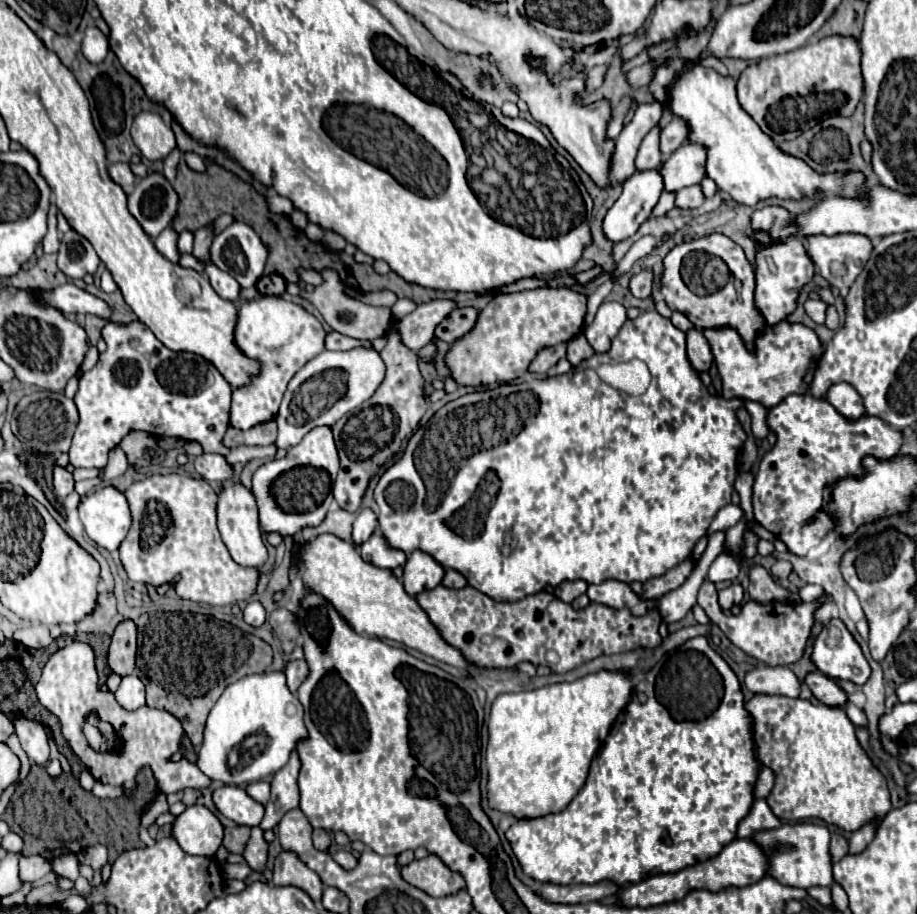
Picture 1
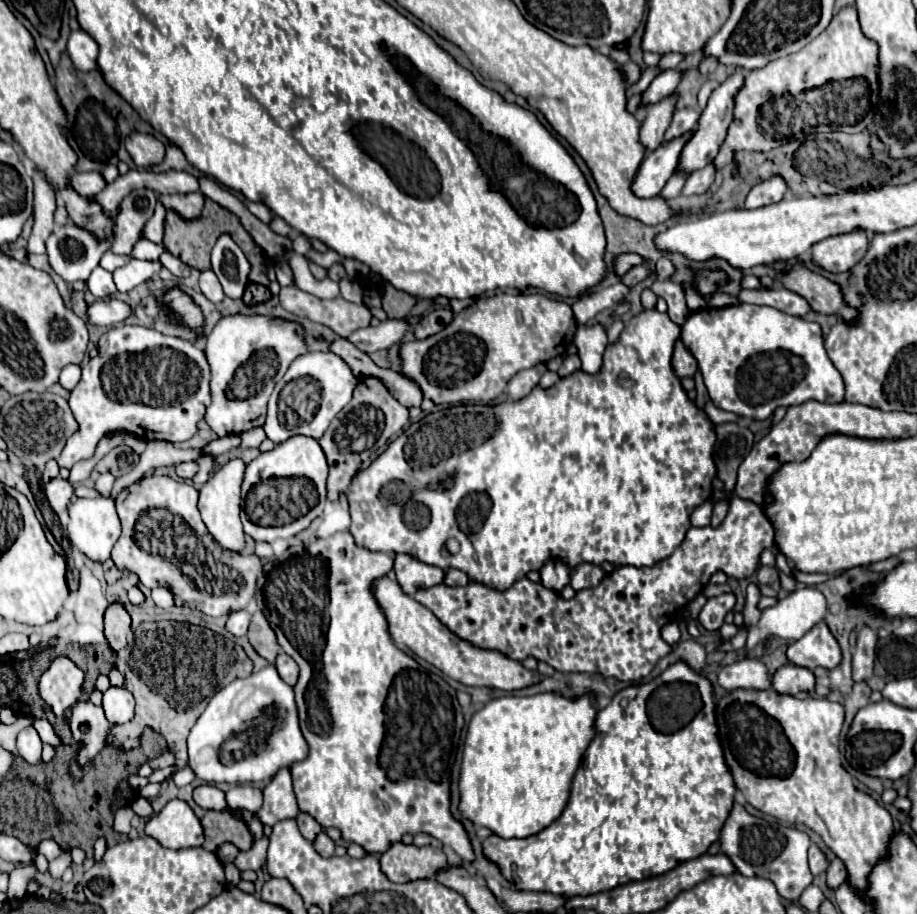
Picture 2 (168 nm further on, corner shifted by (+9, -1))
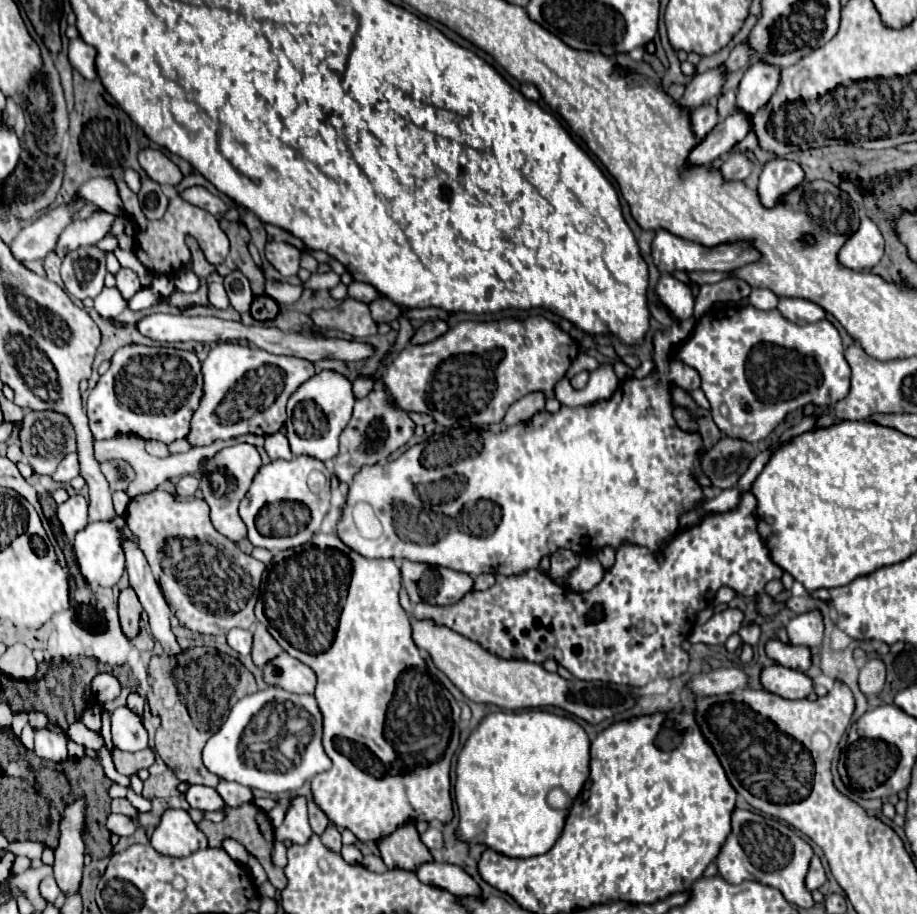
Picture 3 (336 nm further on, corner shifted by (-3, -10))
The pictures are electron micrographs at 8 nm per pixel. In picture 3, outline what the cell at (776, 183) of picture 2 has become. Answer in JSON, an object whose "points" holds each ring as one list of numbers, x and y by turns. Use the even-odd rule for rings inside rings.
{"points":[[774,159,766,163,760,173,758,195,764,207,776,207,782,199,804,181,804,171,798,163,788,159]]}

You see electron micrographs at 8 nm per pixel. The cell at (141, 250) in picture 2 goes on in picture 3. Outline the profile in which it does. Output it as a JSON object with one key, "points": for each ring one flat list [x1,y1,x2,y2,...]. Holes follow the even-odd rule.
{"points":[[120,269,116,273,116,287,120,289,122,297,128,301,136,293,136,273,132,269]]}

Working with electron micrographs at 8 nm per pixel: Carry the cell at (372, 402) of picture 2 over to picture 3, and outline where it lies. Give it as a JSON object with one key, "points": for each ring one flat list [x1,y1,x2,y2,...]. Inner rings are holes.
{"points":[[374,387,366,397,356,401,352,419,340,435,340,453,334,457,334,475,342,483,352,483,352,477,364,465,376,465,386,461,390,453,408,443,412,433,414,421,404,411,396,411,396,407,388,403,388,393,382,387]]}

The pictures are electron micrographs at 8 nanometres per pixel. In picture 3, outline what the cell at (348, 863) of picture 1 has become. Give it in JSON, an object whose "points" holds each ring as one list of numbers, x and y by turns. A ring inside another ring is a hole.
{"points":[[328,825,328,829,324,831,324,835,322,835,320,839,322,839,322,843,324,843,330,851,340,853,340,849,342,849,342,841,340,841,340,833,338,833,338,829,336,829,334,825]]}

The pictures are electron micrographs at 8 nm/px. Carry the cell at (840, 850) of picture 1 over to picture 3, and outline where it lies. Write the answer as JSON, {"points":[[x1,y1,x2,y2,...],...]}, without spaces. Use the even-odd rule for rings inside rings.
{"points":[[814,857,812,863,810,863,808,877,806,877,806,887,808,887,810,891,816,891,816,889,820,889,824,883,826,883,826,873,824,873,822,861,820,861,820,857]]}

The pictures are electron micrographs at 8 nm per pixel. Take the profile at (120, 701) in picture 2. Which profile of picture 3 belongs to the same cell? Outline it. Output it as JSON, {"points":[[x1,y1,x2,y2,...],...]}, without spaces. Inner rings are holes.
{"points":[[118,707,112,713,112,743,122,751,140,751,148,747,148,731,140,715,128,707]]}

